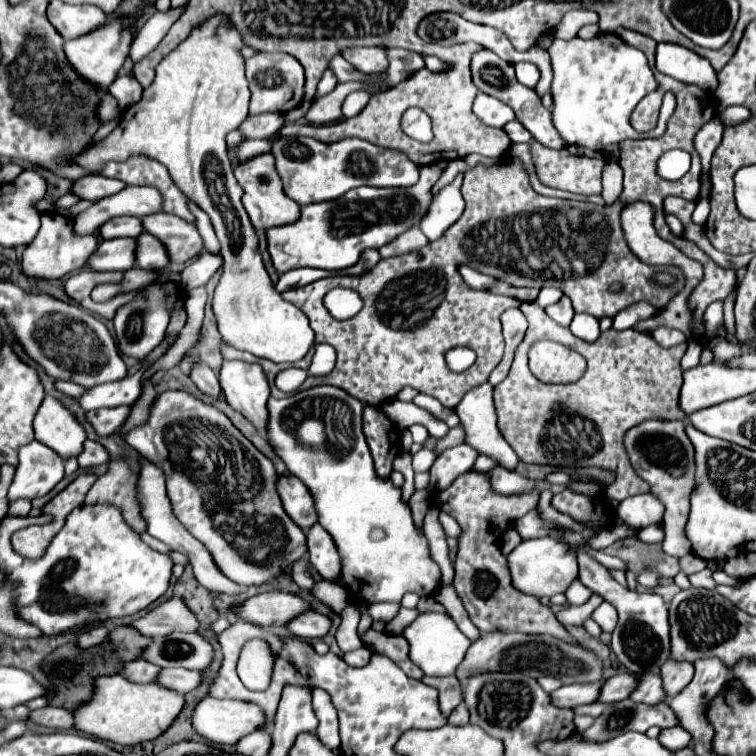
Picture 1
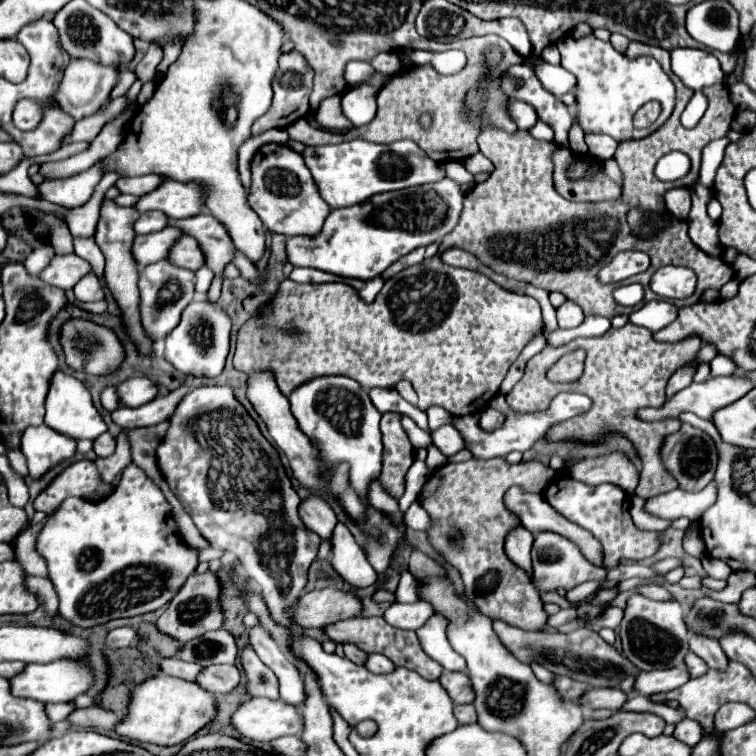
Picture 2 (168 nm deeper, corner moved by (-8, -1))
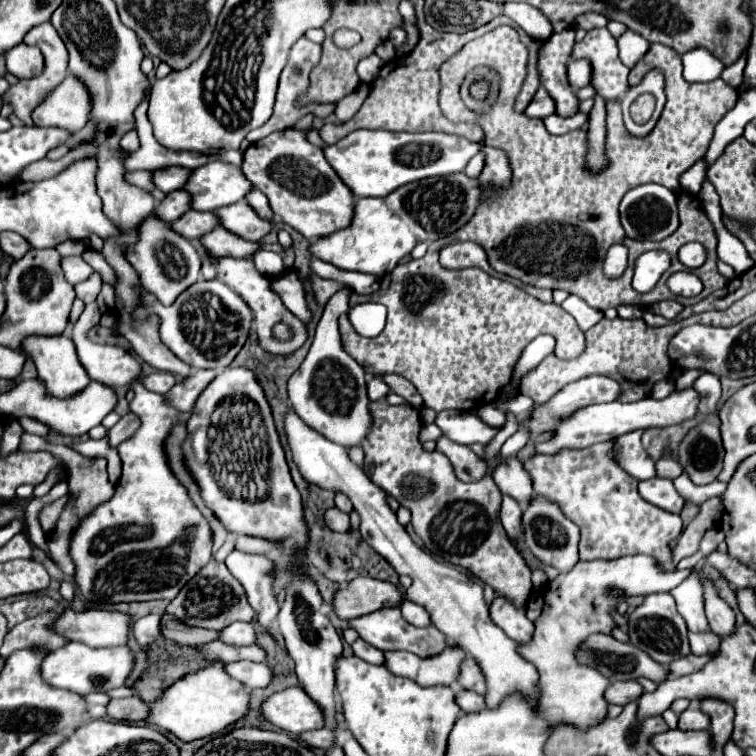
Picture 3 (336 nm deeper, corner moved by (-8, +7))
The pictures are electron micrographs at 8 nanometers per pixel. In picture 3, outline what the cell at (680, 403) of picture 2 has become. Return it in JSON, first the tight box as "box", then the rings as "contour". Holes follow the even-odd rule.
{"box":[536,386,700,456],"contour":[[[694,386],[684,388],[684,390],[674,390],[670,396],[662,398],[662,400],[644,398],[644,400],[638,400],[638,402],[632,402],[632,404],[622,404],[622,402],[594,404],[594,406],[578,410],[574,416],[560,422],[560,426],[556,428],[554,440],[546,442],[546,444],[536,444],[536,452],[554,456],[556,452],[588,448],[592,444],[618,438],[618,436],[622,436],[626,432],[632,432],[632,430],[642,430],[642,428],[650,428],[650,426],[680,424],[688,418],[694,418],[698,404],[700,404],[700,394],[694,390]]]}

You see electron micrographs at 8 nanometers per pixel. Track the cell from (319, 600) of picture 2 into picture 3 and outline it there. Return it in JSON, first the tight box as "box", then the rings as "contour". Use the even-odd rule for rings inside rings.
{"box":[332,578,400,620],"contour":[[[354,578],[334,592],[332,610],[338,618],[352,620],[384,606],[398,606],[400,600],[400,590],[390,582],[380,582],[374,578]]]}

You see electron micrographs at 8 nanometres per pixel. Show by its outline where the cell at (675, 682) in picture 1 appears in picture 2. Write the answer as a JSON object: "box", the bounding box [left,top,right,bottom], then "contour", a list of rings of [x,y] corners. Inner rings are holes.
{"box":[686,652,708,678],"contour":[[[688,652],[688,654],[686,654],[686,668],[688,668],[688,672],[690,672],[692,678],[702,676],[702,674],[706,674],[706,670],[708,670],[706,662],[704,662],[700,656],[696,656],[694,652]]]}

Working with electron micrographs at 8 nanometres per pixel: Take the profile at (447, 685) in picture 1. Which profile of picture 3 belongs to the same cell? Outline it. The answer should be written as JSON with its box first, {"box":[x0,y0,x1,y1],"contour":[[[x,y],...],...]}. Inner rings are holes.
{"box":[456,656,484,694],"contour":[[[466,656],[464,664],[460,664],[460,676],[456,678],[456,684],[464,690],[484,694],[484,676],[472,656]]]}

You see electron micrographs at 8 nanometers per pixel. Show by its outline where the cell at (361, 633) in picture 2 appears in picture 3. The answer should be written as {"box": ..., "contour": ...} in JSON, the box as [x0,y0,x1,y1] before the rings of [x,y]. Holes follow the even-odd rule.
{"box":[348,608,446,658],"contour":[[[380,608],[372,614],[364,614],[364,616],[350,620],[348,626],[354,628],[364,642],[368,642],[380,650],[408,650],[408,652],[424,658],[424,656],[438,656],[446,648],[446,642],[444,642],[446,638],[438,628],[434,628],[434,626],[416,628],[416,626],[408,624],[400,616],[400,608]]]}

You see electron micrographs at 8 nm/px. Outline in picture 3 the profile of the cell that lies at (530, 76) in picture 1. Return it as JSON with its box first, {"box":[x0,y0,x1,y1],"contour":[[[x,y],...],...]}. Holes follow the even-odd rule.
{"box":[568,60,590,88],"contour":[[[570,60],[568,62],[568,82],[572,82],[572,88],[582,88],[590,84],[590,62],[588,60]]]}

